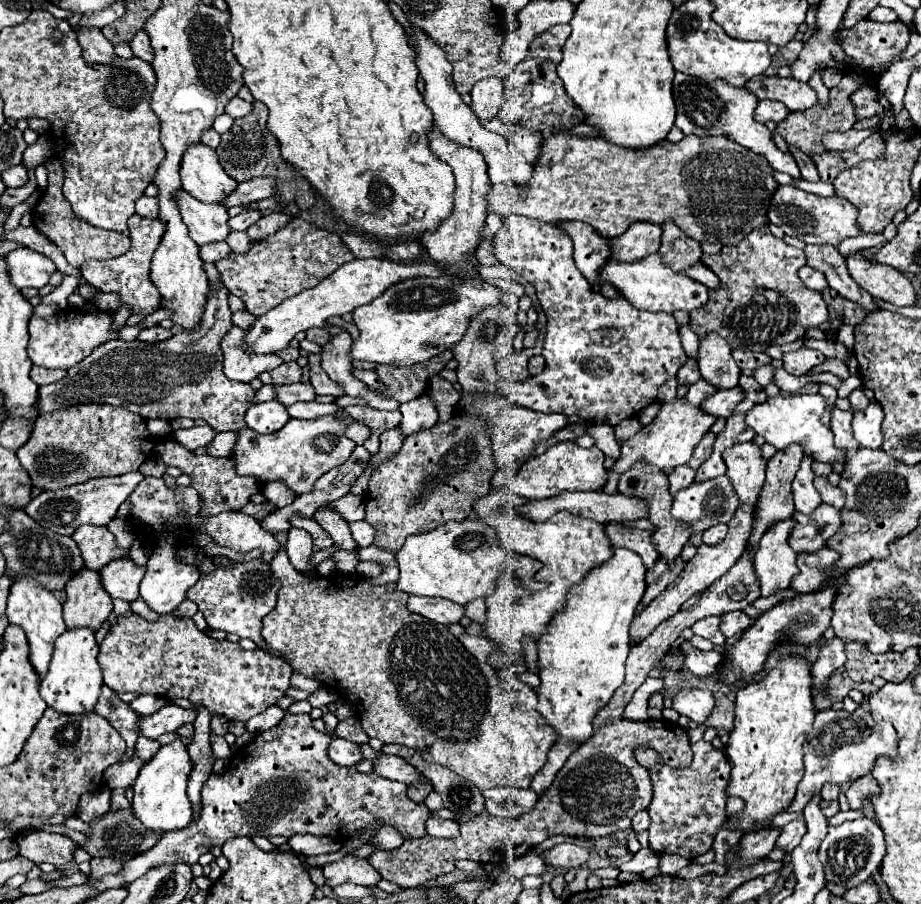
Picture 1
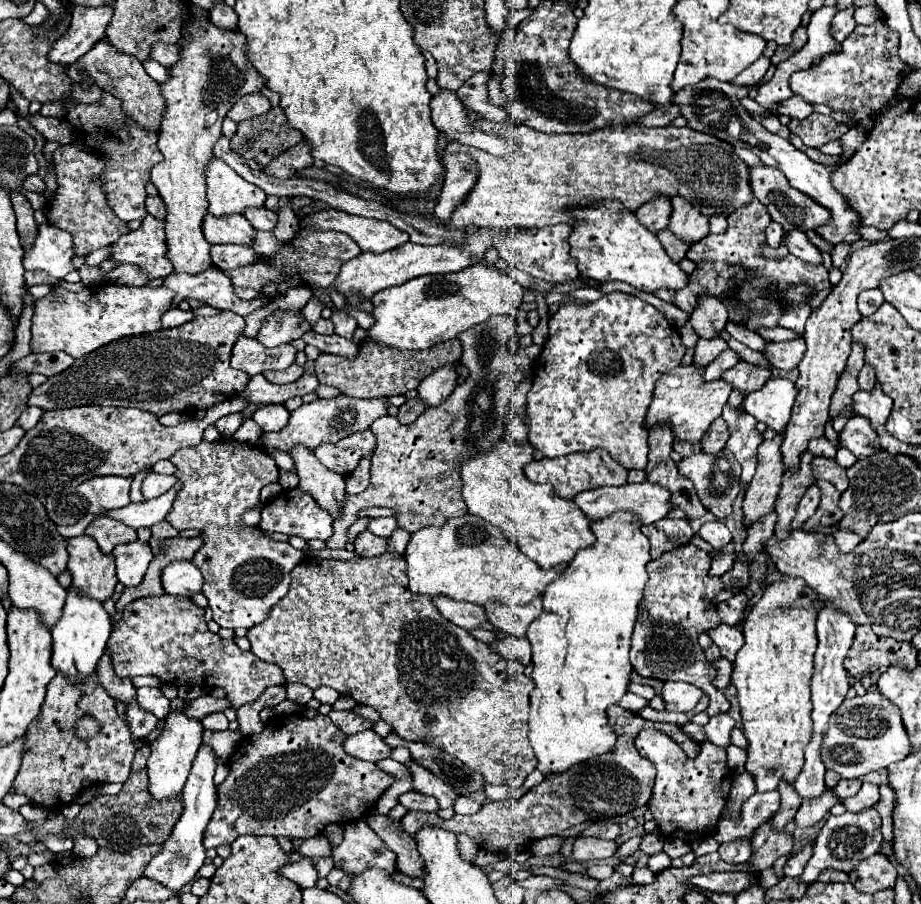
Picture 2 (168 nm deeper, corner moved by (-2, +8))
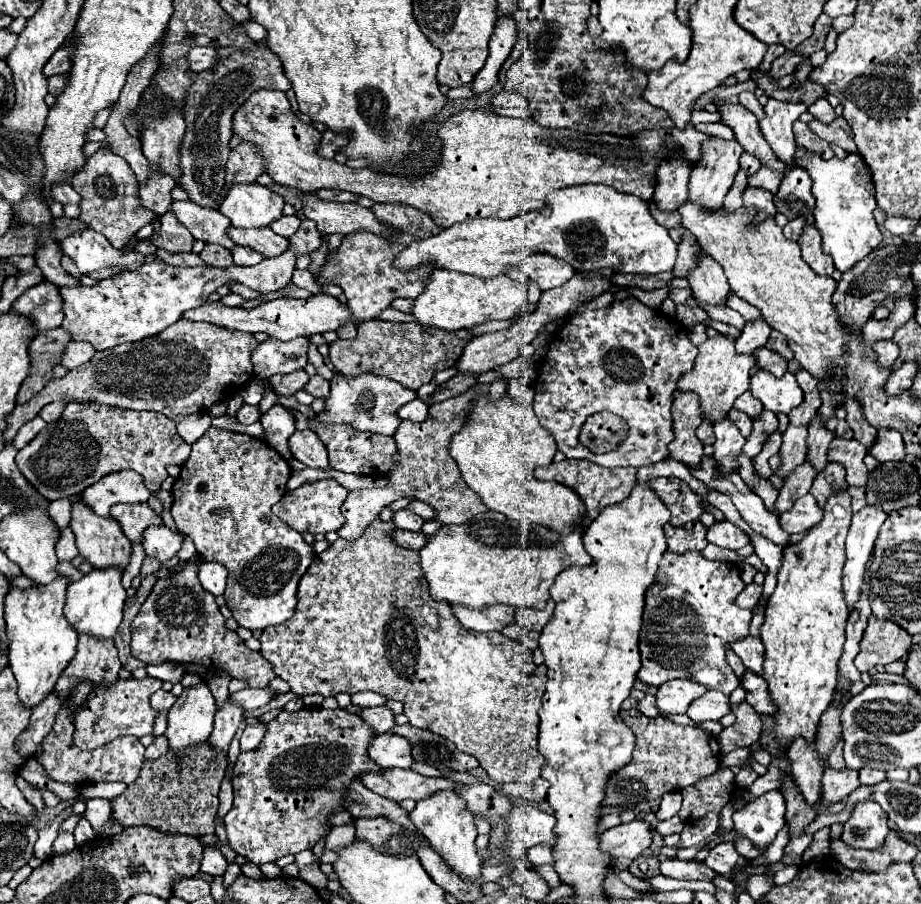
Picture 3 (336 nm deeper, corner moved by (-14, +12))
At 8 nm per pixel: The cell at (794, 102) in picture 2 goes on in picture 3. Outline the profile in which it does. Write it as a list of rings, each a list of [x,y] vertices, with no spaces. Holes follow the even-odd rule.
[[[823,98],[823,100],[817,100],[811,108],[809,108],[809,112],[817,118],[817,120],[821,120],[821,122],[831,122],[831,120],[835,120],[837,118],[837,114],[835,114],[835,110],[833,110],[833,106],[829,106],[829,102]]]

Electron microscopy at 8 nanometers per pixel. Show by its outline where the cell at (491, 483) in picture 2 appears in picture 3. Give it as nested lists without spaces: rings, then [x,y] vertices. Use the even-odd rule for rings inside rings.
[[[477,396],[473,400],[473,408],[461,426],[459,432],[449,442],[449,454],[455,458],[463,482],[481,496],[483,504],[489,510],[501,512],[511,520],[517,522],[531,522],[531,524],[541,524],[551,530],[557,530],[561,536],[567,536],[575,524],[581,524],[583,520],[583,502],[581,498],[567,486],[557,484],[557,482],[541,482],[535,478],[535,468],[549,465],[553,462],[553,457],[557,452],[555,438],[547,428],[539,424],[539,418],[535,416],[531,406],[523,406],[511,396],[503,396],[499,400],[491,400],[489,396]]]

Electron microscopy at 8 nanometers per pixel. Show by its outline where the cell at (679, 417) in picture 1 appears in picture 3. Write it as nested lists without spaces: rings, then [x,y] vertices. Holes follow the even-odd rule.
[[[717,334],[715,338],[707,338],[699,346],[699,356],[695,360],[695,368],[687,372],[679,380],[679,390],[693,390],[697,392],[701,400],[703,416],[711,422],[721,420],[727,416],[727,412],[733,408],[733,402],[737,396],[749,390],[749,370],[755,366],[753,354],[737,354],[735,352],[735,338],[727,334]]]

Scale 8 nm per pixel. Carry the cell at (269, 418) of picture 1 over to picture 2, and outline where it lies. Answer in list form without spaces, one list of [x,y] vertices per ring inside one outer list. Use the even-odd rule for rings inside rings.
[[[263,404],[251,416],[263,432],[279,432],[289,420],[289,410],[283,404]]]

